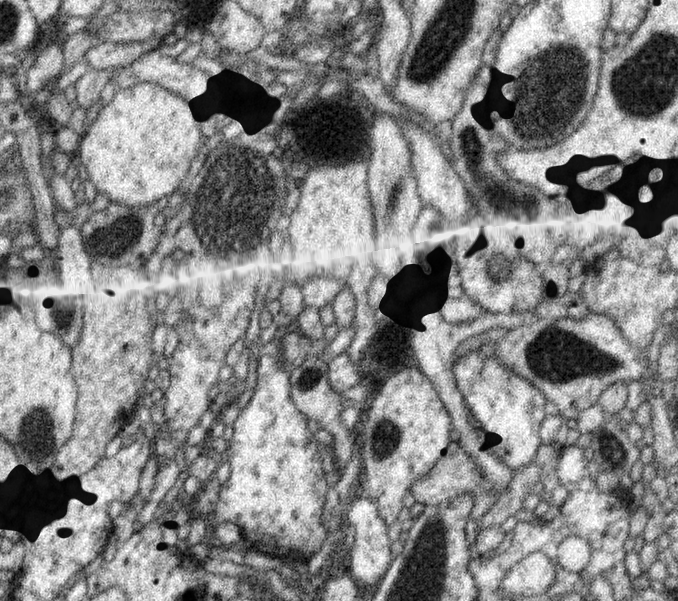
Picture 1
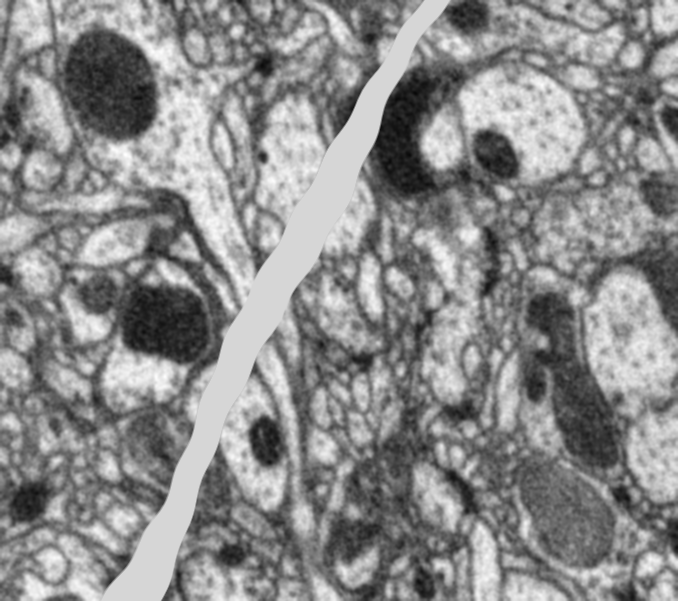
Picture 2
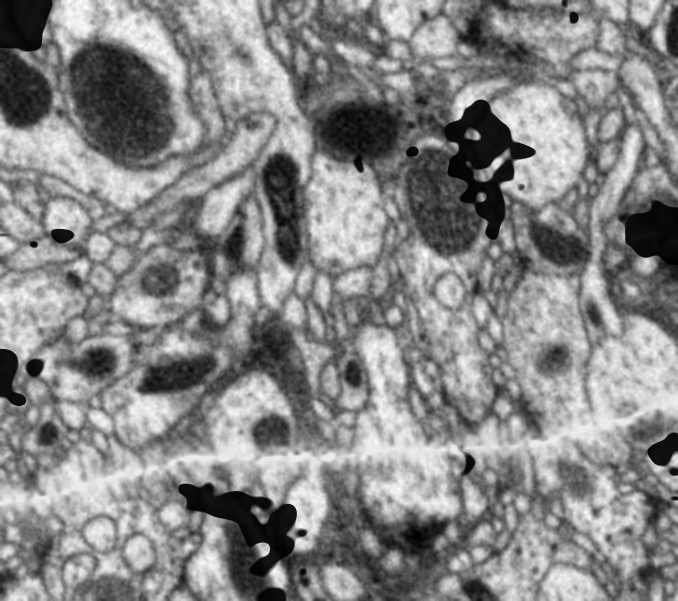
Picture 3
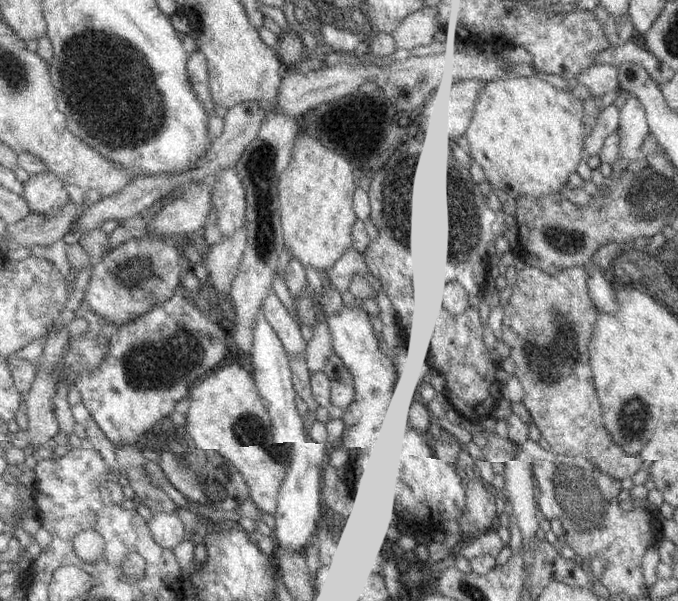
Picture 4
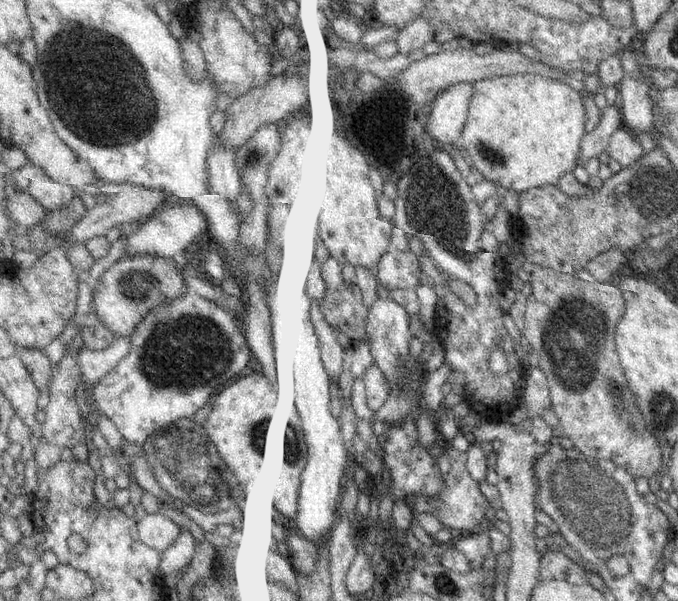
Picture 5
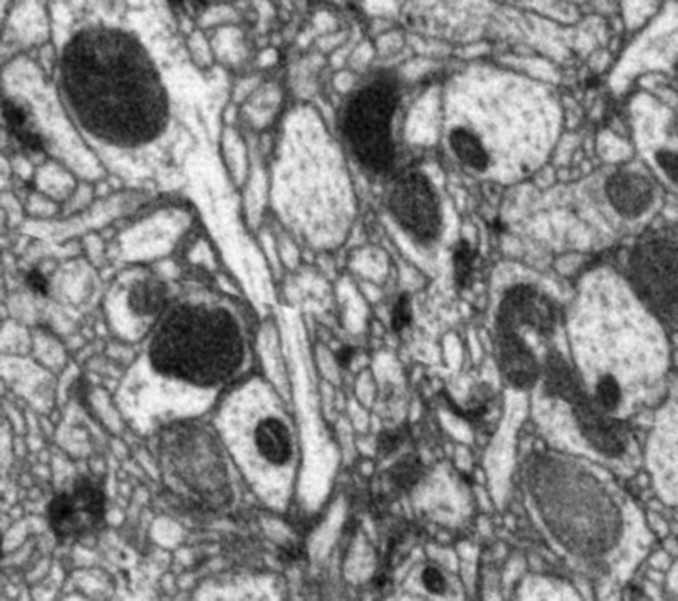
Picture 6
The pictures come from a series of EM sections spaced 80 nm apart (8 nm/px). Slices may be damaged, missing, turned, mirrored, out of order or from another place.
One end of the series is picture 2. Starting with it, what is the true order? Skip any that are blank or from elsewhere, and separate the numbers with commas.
2, 6, 5, 4, 3, 1

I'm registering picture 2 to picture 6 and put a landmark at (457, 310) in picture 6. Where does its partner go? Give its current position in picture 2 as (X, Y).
(482, 321)

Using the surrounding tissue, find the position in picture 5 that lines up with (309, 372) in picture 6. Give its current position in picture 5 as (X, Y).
(313, 372)

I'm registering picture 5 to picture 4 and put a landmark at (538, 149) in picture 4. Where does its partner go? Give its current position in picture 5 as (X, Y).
(543, 147)

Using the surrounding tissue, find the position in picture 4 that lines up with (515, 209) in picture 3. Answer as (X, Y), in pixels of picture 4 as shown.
(521, 207)

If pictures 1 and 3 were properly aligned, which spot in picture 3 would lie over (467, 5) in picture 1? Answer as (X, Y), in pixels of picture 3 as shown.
(205, 9)

